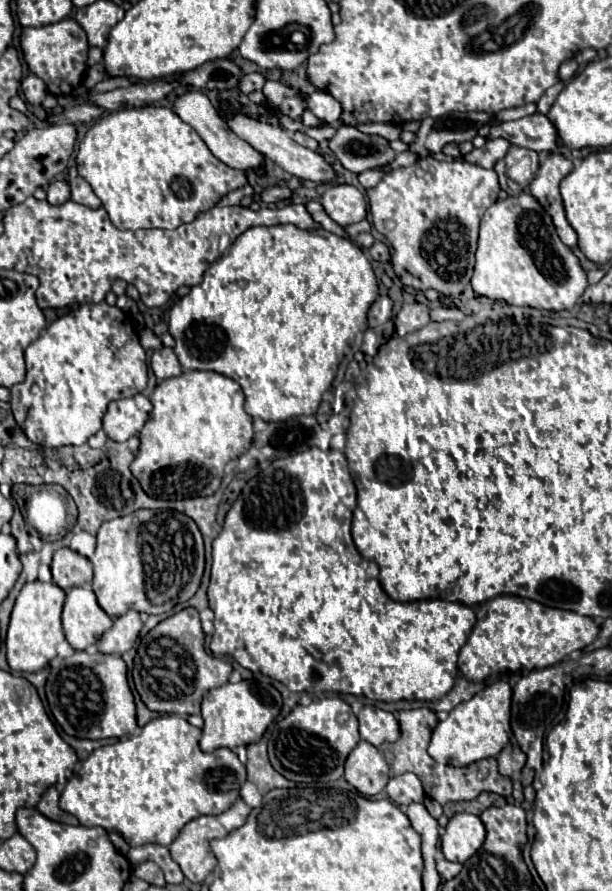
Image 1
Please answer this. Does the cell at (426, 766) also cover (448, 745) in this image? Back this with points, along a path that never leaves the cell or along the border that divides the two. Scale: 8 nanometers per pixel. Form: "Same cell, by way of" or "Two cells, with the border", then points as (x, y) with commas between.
Two cells, with the border (440, 718), (437, 727), (432, 733), (428, 747), (428, 753), (434, 761), (454, 767), (465, 767), (482, 759), (496, 758)

